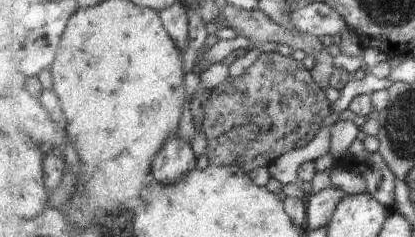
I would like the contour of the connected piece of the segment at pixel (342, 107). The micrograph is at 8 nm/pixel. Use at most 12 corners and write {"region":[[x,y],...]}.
{"region":[[373,74],[357,75],[333,103],[342,115],[350,112],[360,95],[381,90],[396,92],[399,85]]}

